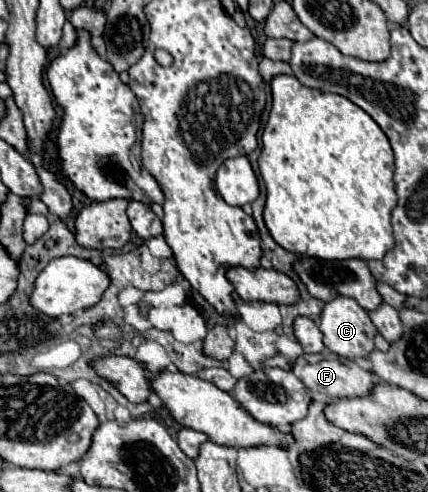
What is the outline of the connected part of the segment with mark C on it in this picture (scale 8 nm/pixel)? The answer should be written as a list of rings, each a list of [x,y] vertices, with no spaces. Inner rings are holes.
[[[336,296],[324,304],[320,314],[324,344],[338,356],[364,356],[374,348],[374,324],[360,304],[348,296]]]

